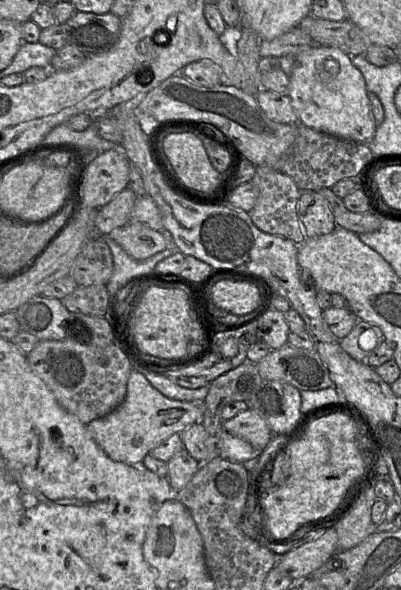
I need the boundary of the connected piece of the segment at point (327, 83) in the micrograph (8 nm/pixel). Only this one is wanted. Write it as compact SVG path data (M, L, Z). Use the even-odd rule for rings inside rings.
M313 45L295 56L288 96L300 123L346 141L368 144L376 124L370 110L367 85L351 57L334 46Z

